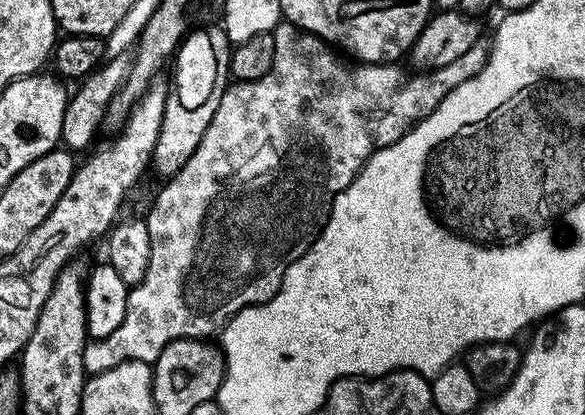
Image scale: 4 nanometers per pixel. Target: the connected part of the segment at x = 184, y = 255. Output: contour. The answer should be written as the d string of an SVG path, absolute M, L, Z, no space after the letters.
M281 22L272 29L271 34L274 38L274 66L270 66L270 74L266 74L266 78L258 78L258 82L229 83L222 94L222 102L218 102L218 110L214 110L210 126L206 126L206 134L202 134L202 142L198 142L198 150L194 150L194 154L190 154L190 162L186 162L186 166L182 166L182 170L178 170L178 174L165 183L168 185L157 194L152 209L146 213L150 230L150 266L146 266L146 278L142 278L140 284L129 287L126 318L122 318L122 326L118 326L114 334L106 334L106 338L101 340L89 339L84 347L85 373L97 376L127 360L153 365L162 354L162 350L170 346L170 342L185 338L211 337L211 332L219 333L224 325L244 308L251 304L265 304L267 300L274 298L274 294L278 294L280 289L280 280L285 270L295 260L302 258L302 254L306 254L308 247L320 237L320 231L324 229L324 223L328 220L328 213L332 211L334 198L342 190L346 190L350 182L356 180L356 175L364 169L368 159L379 148L398 143L416 123L425 120L438 107L442 98L450 94L450 90L458 90L462 82L470 82L470 78L474 78L474 74L478 74L478 70L482 70L482 66L488 60L489 45L481 42L470 46L466 54L460 55L447 66L417 71L412 74L416 76L400 84L400 72L396 66L360 62L355 65L357 68L351 68L335 56L337 53L325 41L312 32L304 31L297 24Z

